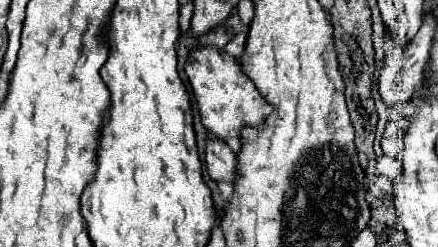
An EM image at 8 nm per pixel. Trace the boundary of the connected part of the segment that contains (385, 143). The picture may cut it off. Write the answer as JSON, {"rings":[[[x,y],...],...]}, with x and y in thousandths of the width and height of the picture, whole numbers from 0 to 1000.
{"rings":[[[888,494],[884,518],[879,518],[879,543],[874,543],[874,567],[870,567],[870,599],[879,615],[879,632],[893,632],[893,640],[916,640],[916,615],[920,615],[920,543],[916,543],[916,518],[906,494]]]}

